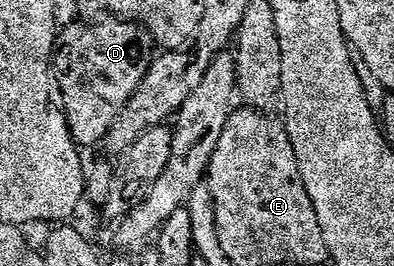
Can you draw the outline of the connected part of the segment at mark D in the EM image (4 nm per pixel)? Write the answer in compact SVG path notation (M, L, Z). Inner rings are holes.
M104 18L97 24L72 24L68 29L59 33L58 74L56 81L62 86L62 96L65 99L68 119L68 130L77 145L87 150L95 146L99 140L109 139L114 118L126 106L128 100L148 72L154 59L154 41L148 29L142 24L123 18Z

